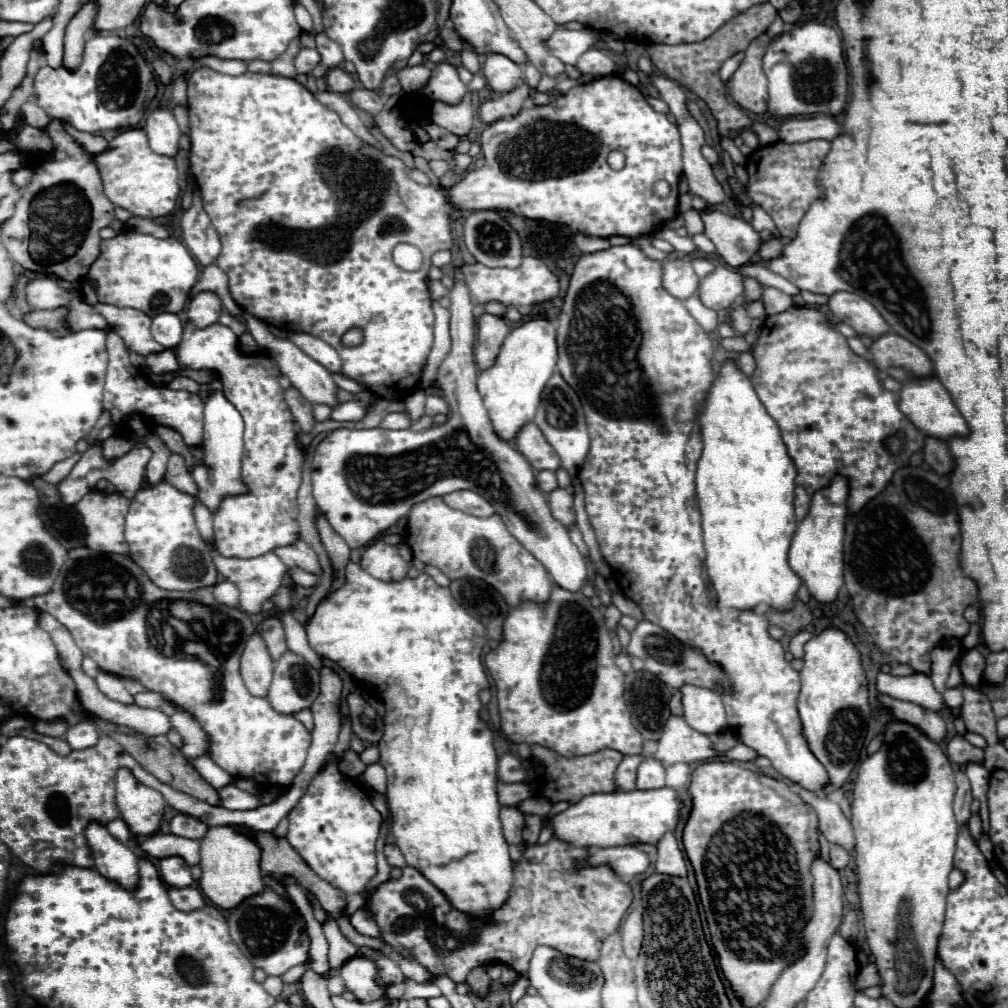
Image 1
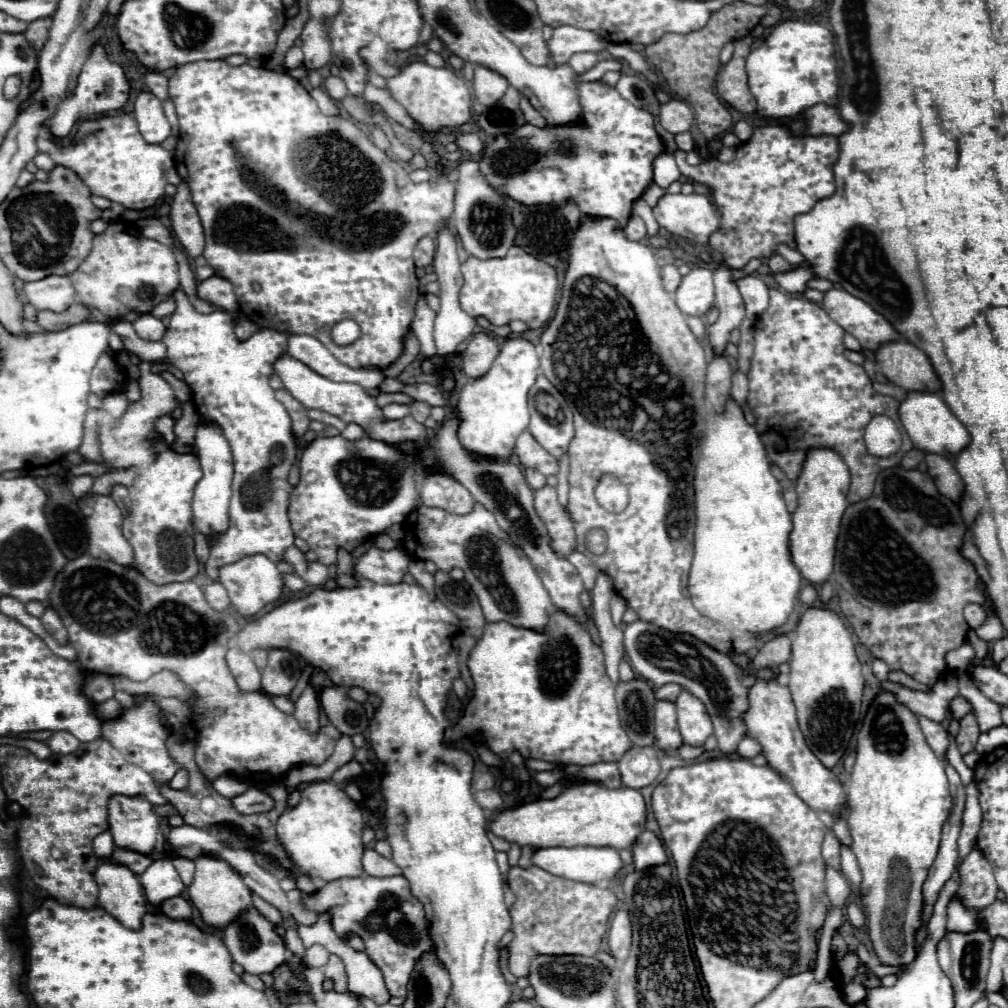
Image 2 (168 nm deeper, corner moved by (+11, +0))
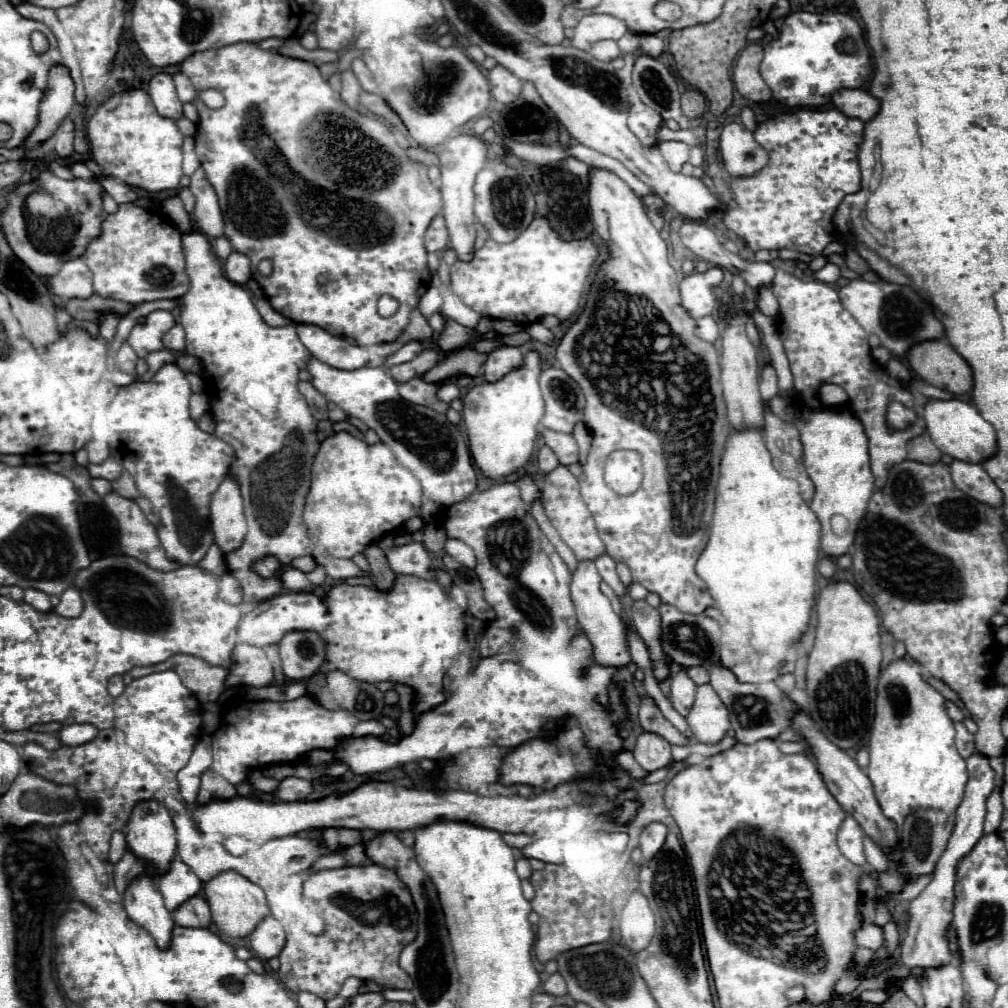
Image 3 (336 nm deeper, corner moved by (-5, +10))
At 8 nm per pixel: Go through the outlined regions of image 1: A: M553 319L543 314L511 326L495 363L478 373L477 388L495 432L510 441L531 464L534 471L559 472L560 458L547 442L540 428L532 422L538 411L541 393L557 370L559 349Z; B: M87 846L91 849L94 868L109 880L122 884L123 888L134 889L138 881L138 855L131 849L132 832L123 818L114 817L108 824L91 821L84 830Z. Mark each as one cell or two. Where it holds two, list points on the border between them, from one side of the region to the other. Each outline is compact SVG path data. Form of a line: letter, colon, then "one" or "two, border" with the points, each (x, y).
A: two, border (531, 422), (525, 423), (510, 441)
B: two, border (106, 824), (108, 831), (114, 837), (128, 845)

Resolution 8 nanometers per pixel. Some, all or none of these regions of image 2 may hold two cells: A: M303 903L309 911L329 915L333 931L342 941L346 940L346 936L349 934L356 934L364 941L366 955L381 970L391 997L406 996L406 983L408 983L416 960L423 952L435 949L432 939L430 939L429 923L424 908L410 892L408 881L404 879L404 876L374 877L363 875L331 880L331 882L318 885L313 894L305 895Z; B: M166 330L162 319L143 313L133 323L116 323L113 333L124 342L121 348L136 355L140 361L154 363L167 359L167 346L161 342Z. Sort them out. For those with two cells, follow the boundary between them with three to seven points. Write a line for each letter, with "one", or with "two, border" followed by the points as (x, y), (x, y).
A: one
B: two, border (133, 323), (133, 329), (143, 339), (158, 339), (160, 341)

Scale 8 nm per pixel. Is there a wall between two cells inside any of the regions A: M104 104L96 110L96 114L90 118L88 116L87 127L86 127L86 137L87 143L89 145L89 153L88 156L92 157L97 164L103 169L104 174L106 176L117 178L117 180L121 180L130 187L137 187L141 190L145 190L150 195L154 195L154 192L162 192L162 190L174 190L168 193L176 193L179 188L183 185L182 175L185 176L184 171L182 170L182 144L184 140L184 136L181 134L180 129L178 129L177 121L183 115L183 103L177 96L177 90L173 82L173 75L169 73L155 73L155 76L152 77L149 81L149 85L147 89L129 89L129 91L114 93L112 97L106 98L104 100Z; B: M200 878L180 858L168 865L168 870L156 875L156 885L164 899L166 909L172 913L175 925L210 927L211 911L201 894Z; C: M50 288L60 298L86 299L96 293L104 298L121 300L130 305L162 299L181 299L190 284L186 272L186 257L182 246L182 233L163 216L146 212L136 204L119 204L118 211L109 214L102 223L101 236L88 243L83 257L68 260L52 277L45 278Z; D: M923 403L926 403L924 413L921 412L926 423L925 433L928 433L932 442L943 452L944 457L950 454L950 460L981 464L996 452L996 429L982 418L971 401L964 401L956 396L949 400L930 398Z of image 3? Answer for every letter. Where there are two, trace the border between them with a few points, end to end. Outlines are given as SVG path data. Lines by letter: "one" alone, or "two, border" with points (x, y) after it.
A: two, border (146, 90), (148, 98), (156, 111), (163, 117), (169, 117), (176, 121)
B: two, border (200, 894), (189, 897), (172, 913)
C: two, border (83, 256), (91, 272), (92, 289), (95, 292)
D: one

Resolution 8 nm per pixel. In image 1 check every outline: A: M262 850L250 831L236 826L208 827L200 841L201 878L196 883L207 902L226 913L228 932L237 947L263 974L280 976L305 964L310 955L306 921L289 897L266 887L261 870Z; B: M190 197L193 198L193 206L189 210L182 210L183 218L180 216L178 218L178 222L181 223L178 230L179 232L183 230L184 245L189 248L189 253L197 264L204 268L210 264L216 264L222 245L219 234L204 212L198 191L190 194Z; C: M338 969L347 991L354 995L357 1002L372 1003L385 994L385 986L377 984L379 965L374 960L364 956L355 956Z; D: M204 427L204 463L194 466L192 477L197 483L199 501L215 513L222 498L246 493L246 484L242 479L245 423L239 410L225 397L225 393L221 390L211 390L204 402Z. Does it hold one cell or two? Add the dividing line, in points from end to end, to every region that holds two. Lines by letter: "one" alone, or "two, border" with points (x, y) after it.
A: two, border (266, 887), (243, 899), (225, 912)
B: one
C: one
D: one

